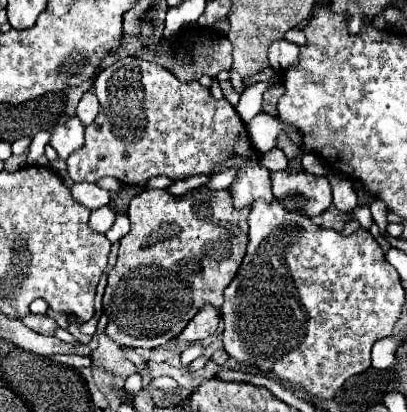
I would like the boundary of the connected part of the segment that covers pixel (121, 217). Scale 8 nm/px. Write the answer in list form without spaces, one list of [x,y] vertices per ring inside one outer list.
[[[117,213],[117,219],[115,219],[113,227],[109,229],[107,239],[109,241],[119,241],[123,235],[127,235],[127,231],[129,231],[129,217],[127,217],[127,213]]]

